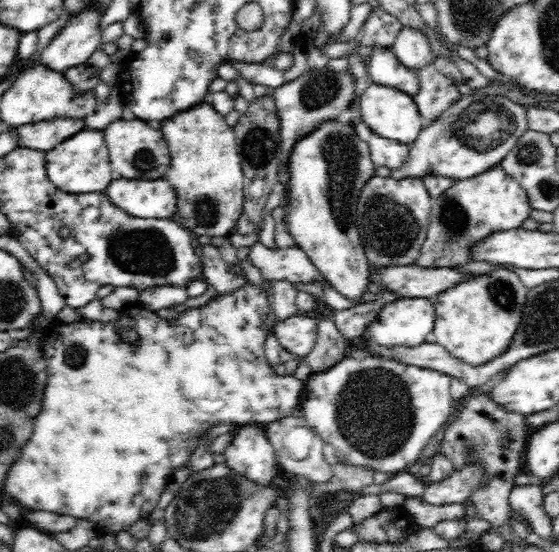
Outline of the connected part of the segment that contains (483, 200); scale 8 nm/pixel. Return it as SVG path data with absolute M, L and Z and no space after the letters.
M499 166L473 178L454 181L453 186L432 201L426 241L422 244L417 265L454 268L475 262L471 249L476 242L495 233L521 229L533 209L524 187Z

